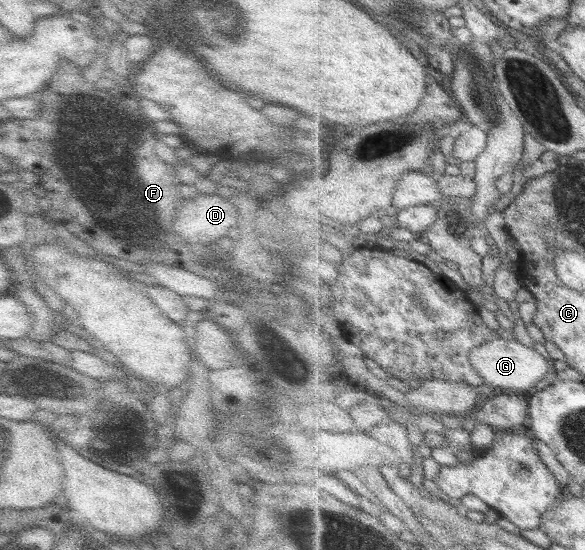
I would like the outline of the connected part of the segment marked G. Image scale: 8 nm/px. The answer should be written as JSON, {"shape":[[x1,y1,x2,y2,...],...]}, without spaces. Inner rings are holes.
{"shape":[[497,339,489,341,471,351,471,363,475,371,479,371,486,381,485,384,493,387,511,389,520,394,534,392,539,381,547,379,551,373,551,363,536,349,531,349,517,339]]}

